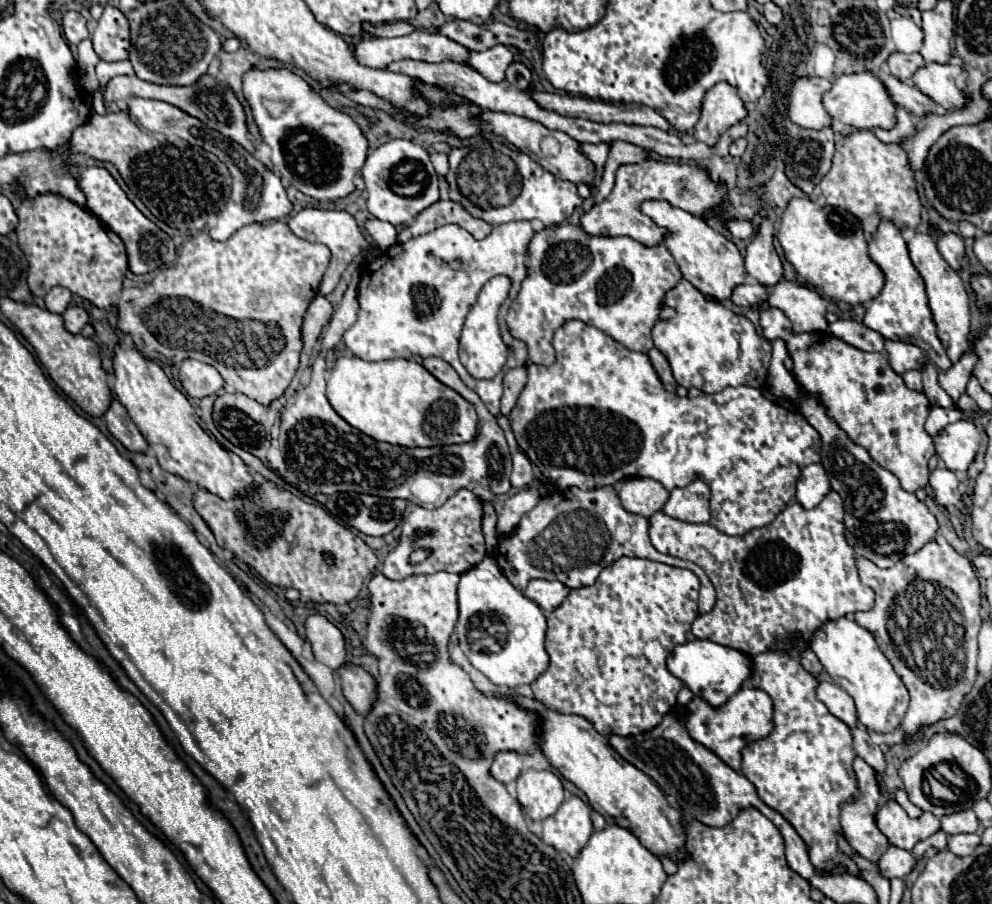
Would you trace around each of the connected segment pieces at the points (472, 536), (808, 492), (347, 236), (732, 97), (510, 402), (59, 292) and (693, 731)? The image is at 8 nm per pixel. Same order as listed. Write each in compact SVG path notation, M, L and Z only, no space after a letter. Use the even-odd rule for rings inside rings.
M467 489L457 491L437 509L415 507L403 521L403 531L397 547L391 549L383 561L383 575L387 579L405 579L409 575L421 575L421 573L429 575L437 571L463 573L469 567L475 567L485 557L481 519L483 519L483 503L475 493ZM415 549L427 549L429 551L427 559L421 563L411 563L409 555Z
M807 465L801 471L801 477L797 481L797 501L805 509L817 507L829 491L829 477L825 475L825 469L821 465Z
M303 209L299 211L297 215L293 215L287 223L291 227L291 231L301 237L301 239L307 239L307 241L315 241L315 243L323 243L329 247L331 251L331 263L321 279L321 285L319 285L319 295L329 295L337 283L339 283L339 277L341 273L347 269L347 265L359 257L359 255L365 255L365 253L371 253L373 247L365 241L359 225L355 223L355 219L347 213L347 211L323 211L323 209Z
M717 83L711 87L701 105L701 117L697 121L695 139L713 147L715 141L725 133L731 125L743 121L747 117L745 105L741 103L737 91L729 87L729 83Z
M515 367L515 369L509 369L509 371L505 373L503 379L503 395L500 405L500 413L504 416L508 416L511 409L515 407L517 397L519 397L519 393L521 393L521 389L525 387L525 381L527 381L525 367Z
M53 287L45 295L45 307L53 313L63 313L71 303L71 291L65 287Z
M749 685L741 687L725 703L725 707L719 707L719 709L713 709L713 707L709 707L709 703L695 697L685 707L685 715L687 715L689 735L697 743L713 749L713 753L719 759L723 759L729 767L733 767L735 771L741 769L741 749L751 741L763 739L773 729L773 701L771 701L771 697L765 691L749 687Z

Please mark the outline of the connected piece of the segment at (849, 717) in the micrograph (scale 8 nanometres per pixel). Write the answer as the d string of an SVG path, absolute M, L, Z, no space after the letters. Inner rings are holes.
M821 681L815 689L815 695L819 701L823 701L829 709L831 715L835 715L837 719L841 719L843 723L847 723L849 727L857 725L857 709L853 699L837 685Z

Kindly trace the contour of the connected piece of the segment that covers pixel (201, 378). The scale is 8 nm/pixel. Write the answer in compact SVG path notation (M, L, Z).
M195 359L181 361L179 379L181 379L181 385L187 391L187 395L193 399L213 395L223 387L223 377L219 375L219 371L211 365L195 361Z

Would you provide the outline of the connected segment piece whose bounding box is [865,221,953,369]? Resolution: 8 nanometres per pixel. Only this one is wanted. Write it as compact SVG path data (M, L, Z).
M881 221L877 231L871 235L869 257L883 271L885 285L883 285L881 293L871 301L871 305L865 313L865 325L869 329L881 333L885 339L905 339L907 343L917 345L923 353L929 355L929 359L939 369L949 369L953 363L949 361L949 357L937 337L937 329L935 329L935 323L931 319L931 311L927 305L925 283L909 259L907 243L901 237L901 231L891 221Z

